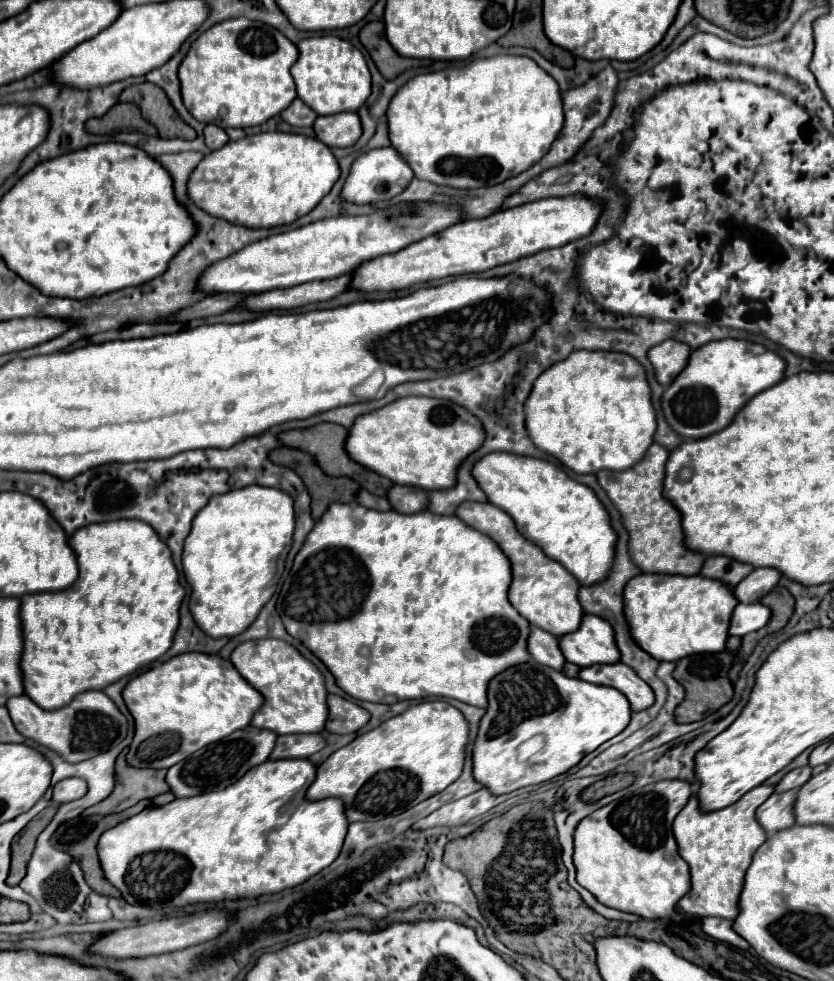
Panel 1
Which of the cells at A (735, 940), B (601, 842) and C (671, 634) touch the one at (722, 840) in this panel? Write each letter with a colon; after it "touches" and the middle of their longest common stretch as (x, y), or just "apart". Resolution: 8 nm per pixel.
A: touches (717, 917)
B: touches (672, 824)
C: apart

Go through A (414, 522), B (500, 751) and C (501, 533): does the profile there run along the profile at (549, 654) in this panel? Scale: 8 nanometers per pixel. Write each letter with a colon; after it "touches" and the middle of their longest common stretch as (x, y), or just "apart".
A: touches (527, 644)
B: touches (546, 665)
C: touches (546, 631)

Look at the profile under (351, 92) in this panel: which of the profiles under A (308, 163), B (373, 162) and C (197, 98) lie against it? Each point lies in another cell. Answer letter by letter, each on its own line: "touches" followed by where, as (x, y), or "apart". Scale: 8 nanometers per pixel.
A: apart
B: apart
C: touches (290, 72)

